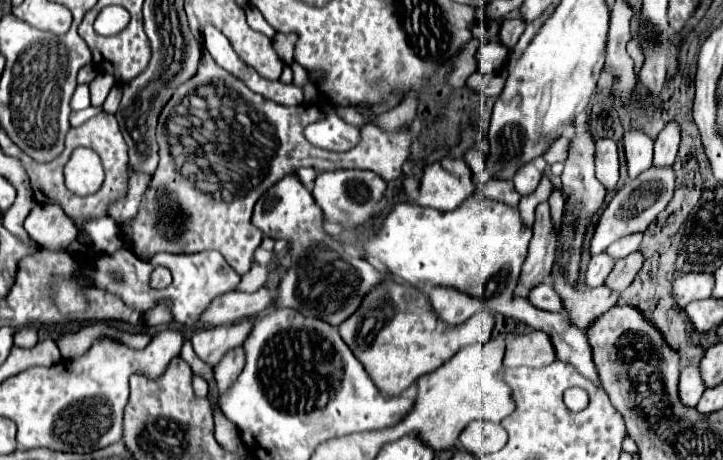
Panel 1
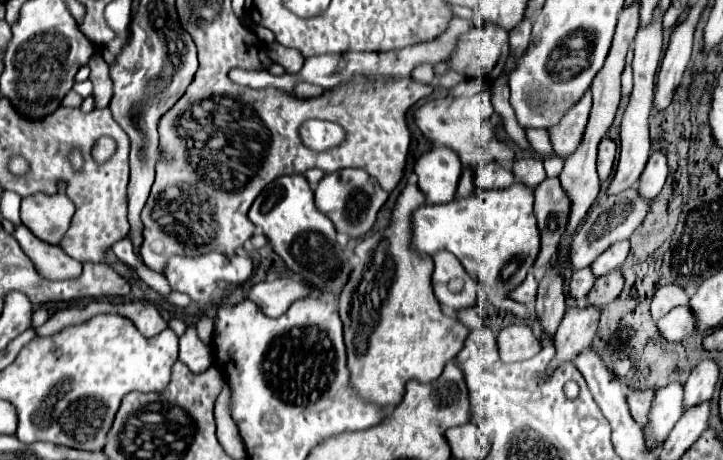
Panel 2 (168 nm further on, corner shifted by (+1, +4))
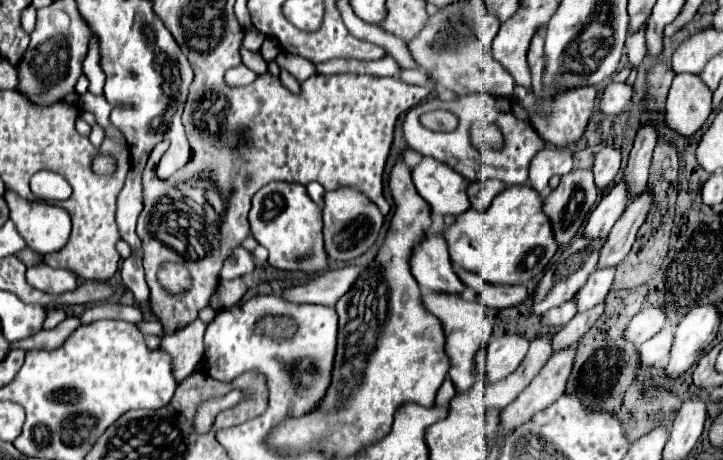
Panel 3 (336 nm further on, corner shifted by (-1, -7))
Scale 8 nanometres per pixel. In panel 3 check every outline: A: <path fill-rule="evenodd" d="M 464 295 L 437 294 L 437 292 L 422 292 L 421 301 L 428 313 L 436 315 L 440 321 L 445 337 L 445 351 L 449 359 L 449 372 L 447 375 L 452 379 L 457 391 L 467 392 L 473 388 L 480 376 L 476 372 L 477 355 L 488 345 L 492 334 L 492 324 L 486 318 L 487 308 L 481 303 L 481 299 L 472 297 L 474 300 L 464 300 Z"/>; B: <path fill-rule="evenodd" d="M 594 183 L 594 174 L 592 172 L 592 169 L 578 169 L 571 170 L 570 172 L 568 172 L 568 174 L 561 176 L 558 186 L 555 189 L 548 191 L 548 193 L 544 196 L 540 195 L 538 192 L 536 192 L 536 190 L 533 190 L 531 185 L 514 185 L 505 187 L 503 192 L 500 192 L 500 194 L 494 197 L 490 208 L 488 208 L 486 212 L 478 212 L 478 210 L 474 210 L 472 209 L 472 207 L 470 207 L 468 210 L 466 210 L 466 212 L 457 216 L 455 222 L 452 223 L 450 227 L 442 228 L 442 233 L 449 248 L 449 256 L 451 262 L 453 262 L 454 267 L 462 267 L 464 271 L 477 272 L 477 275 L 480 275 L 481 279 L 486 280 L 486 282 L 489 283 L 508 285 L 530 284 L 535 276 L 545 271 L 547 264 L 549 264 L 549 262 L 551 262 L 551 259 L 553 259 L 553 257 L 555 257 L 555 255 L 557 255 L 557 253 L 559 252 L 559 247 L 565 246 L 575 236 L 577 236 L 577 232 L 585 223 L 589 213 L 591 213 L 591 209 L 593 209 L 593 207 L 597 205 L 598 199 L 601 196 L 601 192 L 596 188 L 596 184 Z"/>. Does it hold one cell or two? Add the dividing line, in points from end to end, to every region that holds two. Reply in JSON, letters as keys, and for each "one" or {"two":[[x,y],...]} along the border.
{"A":"one","B":{"two":[[544,196],[543,212],[549,220],[552,235],[560,245]]}}

